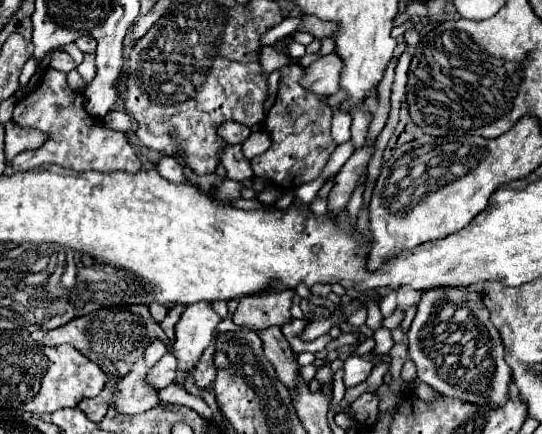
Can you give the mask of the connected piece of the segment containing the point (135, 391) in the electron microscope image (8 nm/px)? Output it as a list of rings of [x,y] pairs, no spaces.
[[[153,341],[143,351],[143,357],[135,361],[131,373],[117,381],[113,397],[109,401],[109,407],[113,407],[121,415],[137,415],[143,411],[149,411],[153,405],[161,405],[161,399],[157,397],[155,389],[149,389],[145,385],[145,373],[167,353],[167,347],[163,341]]]

